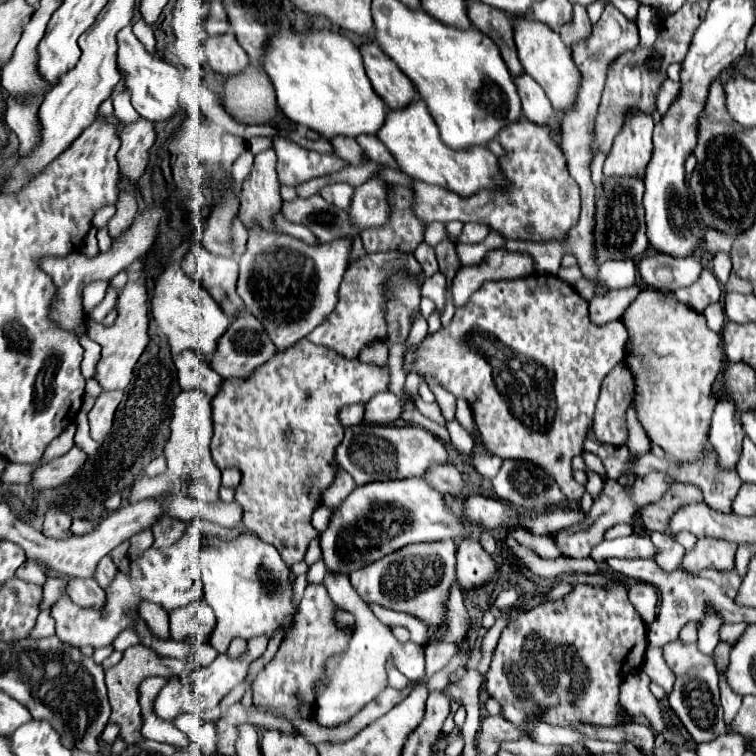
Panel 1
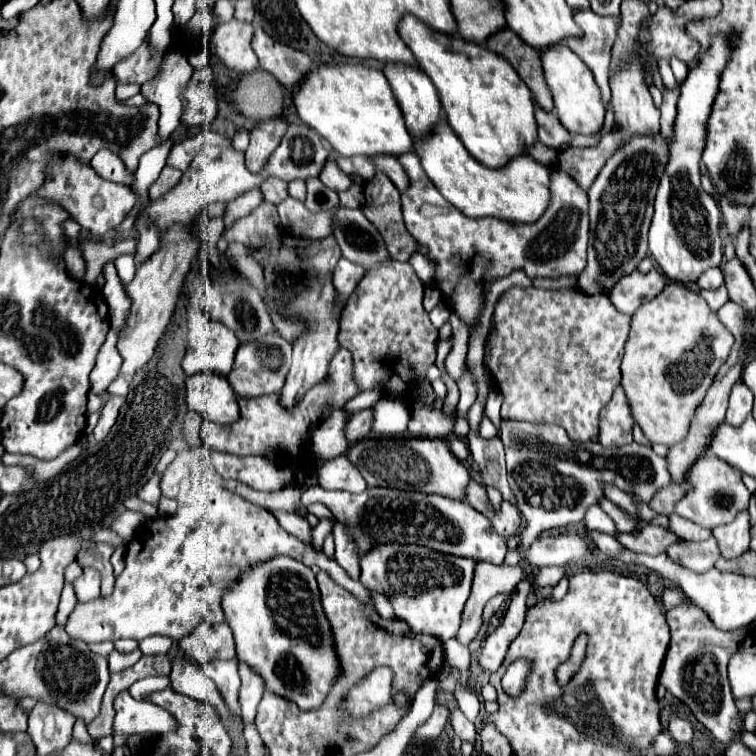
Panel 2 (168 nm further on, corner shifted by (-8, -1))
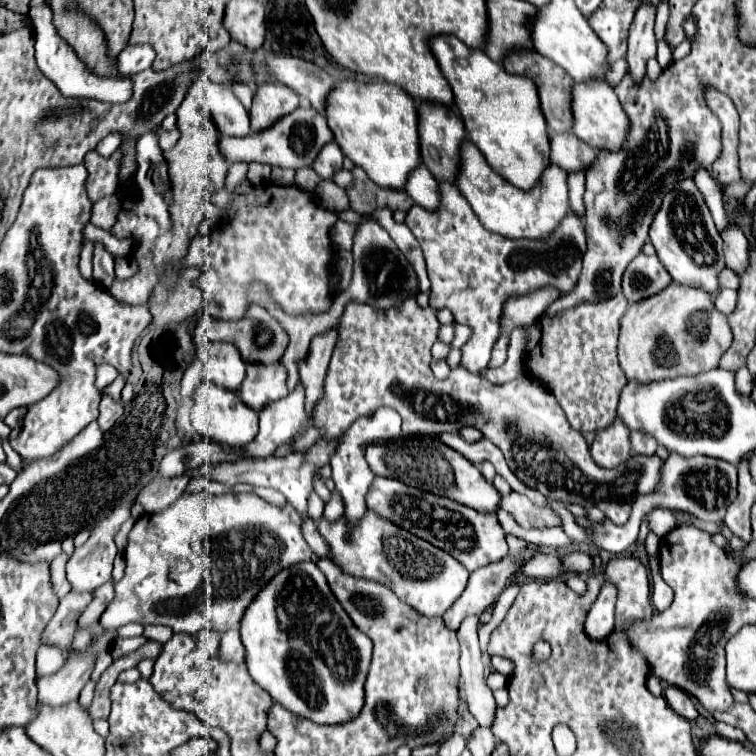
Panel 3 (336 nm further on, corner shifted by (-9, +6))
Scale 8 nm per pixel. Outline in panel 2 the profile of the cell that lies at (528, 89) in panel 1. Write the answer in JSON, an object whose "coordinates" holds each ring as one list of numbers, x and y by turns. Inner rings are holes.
{"coordinates":[[535,105,535,121,537,121,537,133,539,141,553,149,563,149,565,143,571,139,569,131,561,125,561,121,555,117,557,113,545,113,545,109,537,109]]}

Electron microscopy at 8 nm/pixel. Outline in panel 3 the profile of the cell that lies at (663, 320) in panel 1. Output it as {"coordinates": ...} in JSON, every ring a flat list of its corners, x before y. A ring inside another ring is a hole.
{"coordinates":[[672,282,662,292,644,298,642,302,630,304,626,314,620,322,620,344,618,344,618,360,628,380,638,382,654,382,664,378,678,378,678,376,692,376,700,372,708,372,712,368,718,368,718,362,722,354,728,350,732,342,732,332,728,326,728,320,722,312,716,310,714,298,706,294,704,290,694,290,692,286,682,286,678,282],[690,354,696,356,696,360,690,358]]}

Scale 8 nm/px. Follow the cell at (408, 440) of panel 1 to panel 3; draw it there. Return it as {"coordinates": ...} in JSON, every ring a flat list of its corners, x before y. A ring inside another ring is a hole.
{"coordinates":[[412,436,414,440,396,440,390,444,370,444,366,446,366,462,370,464,372,472,376,476,386,476,400,480,412,488,418,488,422,492,432,492,444,498,450,498,454,502,460,502,464,506,470,506,478,512,494,512,500,502,500,492,494,488,494,484,486,482,486,478,480,474,480,470,462,454,452,450,450,446,442,444,434,436],[428,438,428,440,418,440],[430,446,430,456,426,454]]}

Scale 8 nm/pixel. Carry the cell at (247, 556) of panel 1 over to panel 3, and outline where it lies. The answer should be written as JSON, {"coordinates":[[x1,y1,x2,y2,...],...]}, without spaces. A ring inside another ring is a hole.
{"coordinates":[[300,562,276,574,248,606,242,618,240,636,246,646,246,666,250,676,292,714,318,724,342,724,360,714,364,706,364,682,372,658,372,642,366,634,358,632,314,562]]}

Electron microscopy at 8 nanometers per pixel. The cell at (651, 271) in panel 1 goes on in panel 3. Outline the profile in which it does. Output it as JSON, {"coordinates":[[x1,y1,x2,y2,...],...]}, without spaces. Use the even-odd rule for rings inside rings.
{"coordinates":[[726,268,722,274,720,274,720,286,722,288,732,288,732,290,738,290,738,286,740,286,740,276,738,274,734,274,730,268]]}

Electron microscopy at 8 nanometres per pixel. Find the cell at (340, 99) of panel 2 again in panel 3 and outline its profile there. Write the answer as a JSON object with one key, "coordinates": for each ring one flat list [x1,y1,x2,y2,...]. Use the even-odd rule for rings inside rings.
{"coordinates":[[344,80,326,100,328,126,342,152,360,166,366,176,388,190,404,190,410,172,422,162,418,140,416,102,398,86,388,82,356,84]]}

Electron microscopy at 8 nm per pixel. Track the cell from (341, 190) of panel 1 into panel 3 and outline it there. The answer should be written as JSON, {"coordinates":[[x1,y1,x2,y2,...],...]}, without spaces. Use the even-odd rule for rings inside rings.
{"coordinates":[[332,140,332,142,328,142,328,144,320,150,320,154,318,154,318,158,314,160,312,168,314,168,322,178,332,178,332,174,342,168,342,158,344,158,344,154,342,154,340,146]]}

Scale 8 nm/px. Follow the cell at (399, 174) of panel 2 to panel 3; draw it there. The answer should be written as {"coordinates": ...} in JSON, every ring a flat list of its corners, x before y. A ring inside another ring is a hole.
{"coordinates":[[418,166,412,174,410,174,410,180,406,184,406,192,412,196,412,200,434,212,440,208,440,190,438,190,438,182,430,176,430,172,426,170,426,166]]}

